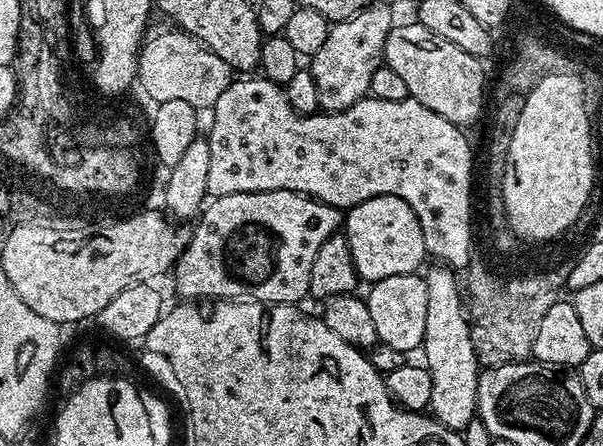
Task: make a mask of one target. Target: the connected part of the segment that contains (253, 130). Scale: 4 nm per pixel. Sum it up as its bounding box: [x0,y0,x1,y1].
[208,76,474,268]

